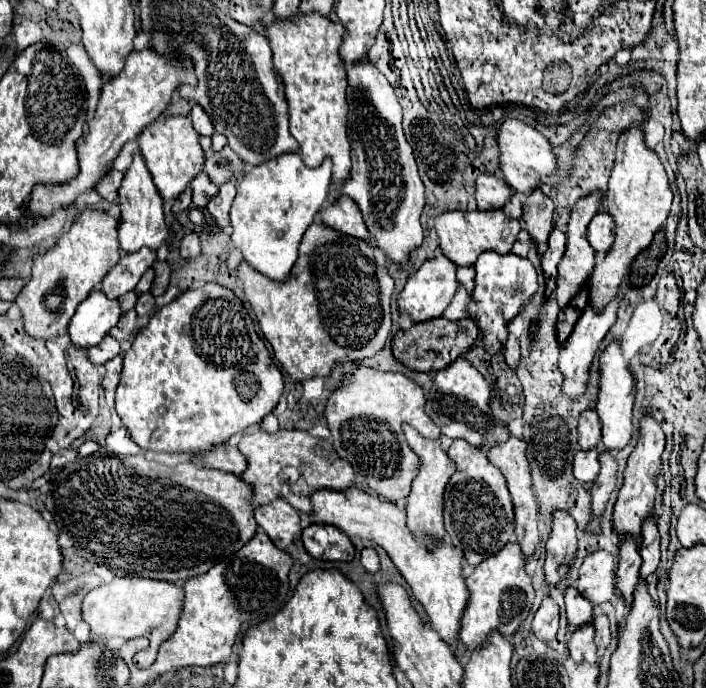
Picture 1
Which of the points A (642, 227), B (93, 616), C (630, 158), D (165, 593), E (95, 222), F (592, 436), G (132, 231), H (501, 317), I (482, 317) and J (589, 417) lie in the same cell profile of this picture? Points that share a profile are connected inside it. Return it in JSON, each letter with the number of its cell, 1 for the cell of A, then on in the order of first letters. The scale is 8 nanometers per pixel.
{"A":1,"B":2,"C":1,"D":2,"E":3,"F":4,"G":5,"H":6,"I":6,"J":4}

